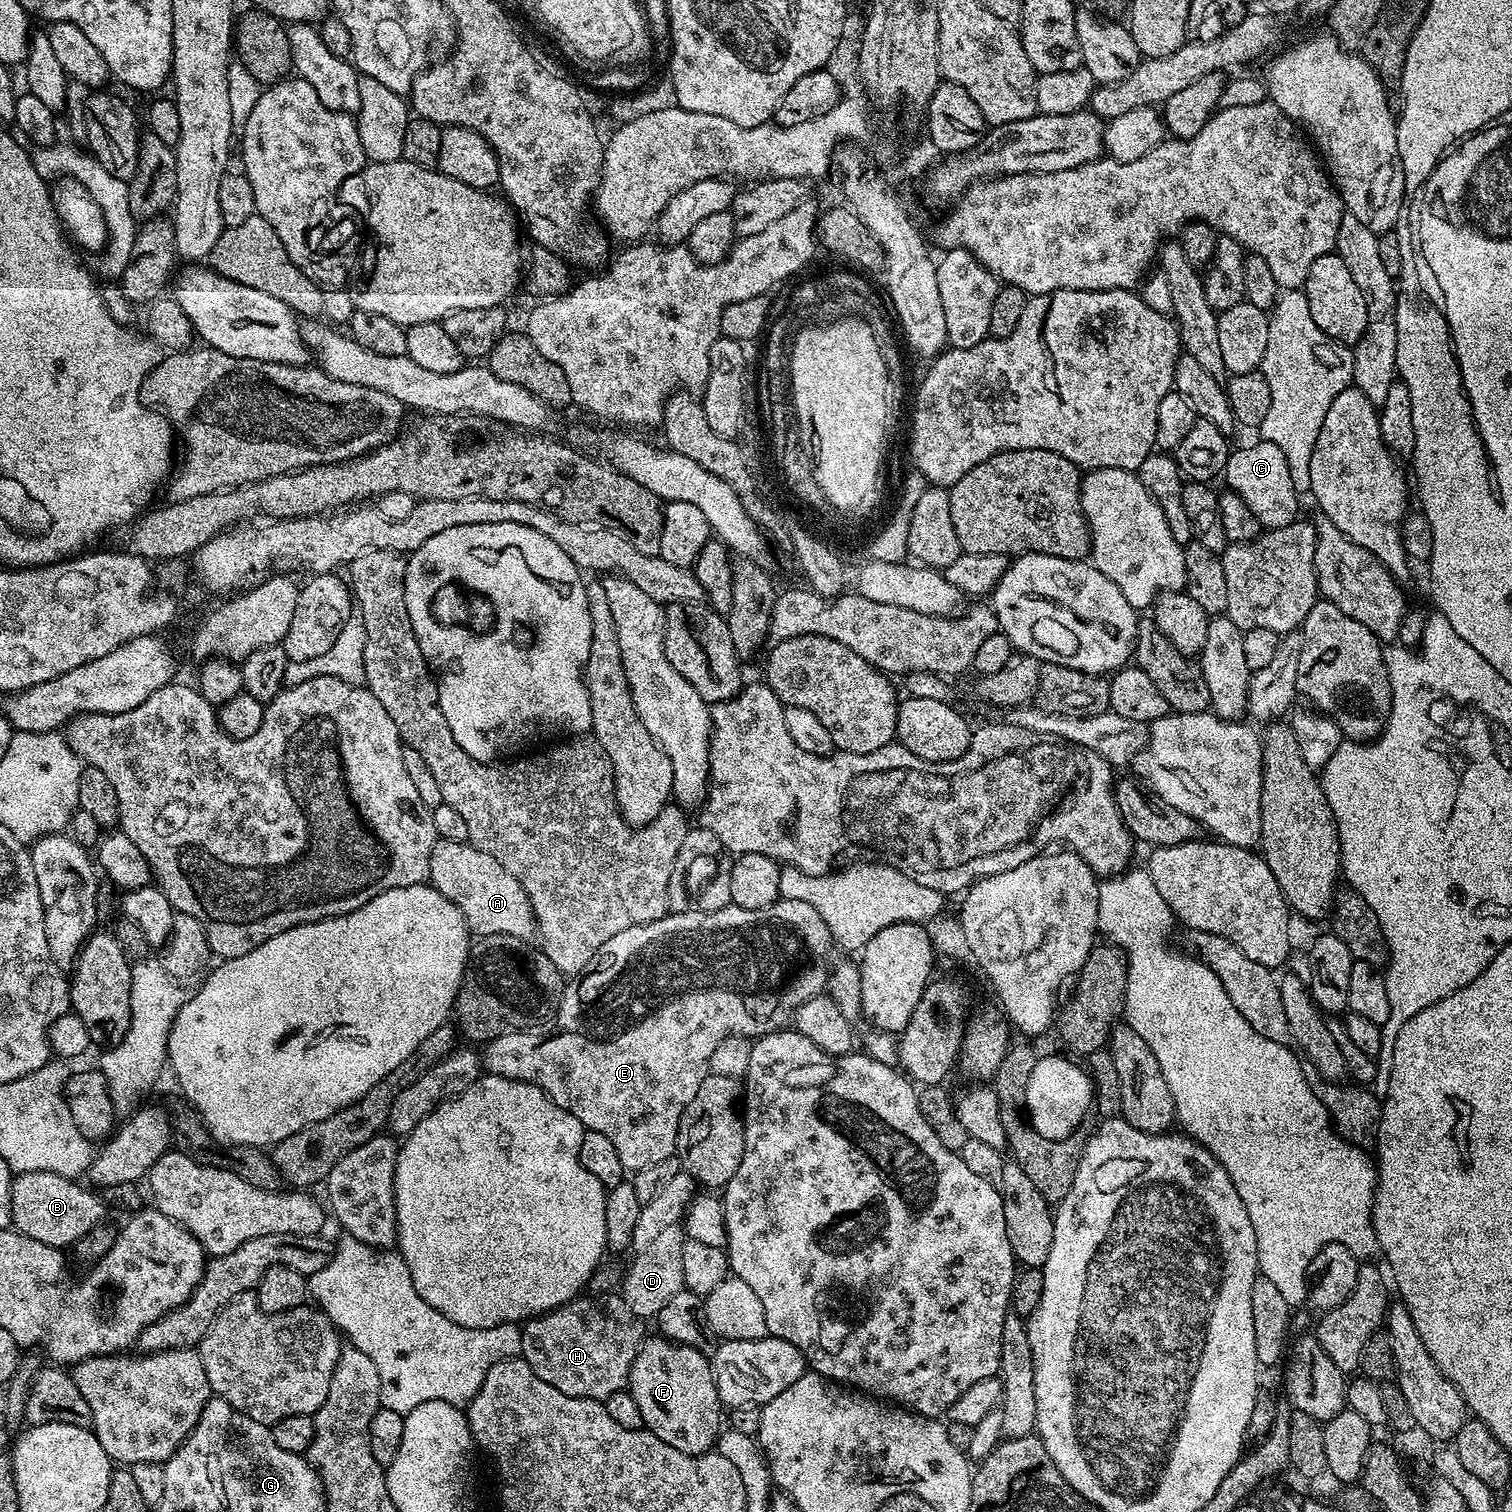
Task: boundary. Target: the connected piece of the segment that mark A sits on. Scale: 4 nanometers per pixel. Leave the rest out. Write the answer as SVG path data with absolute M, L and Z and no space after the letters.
M437 839L430 854L430 883L458 906L464 921L477 937L510 934L519 940L531 941L537 935L536 919L518 878L514 878L502 862L490 858L490 854L478 850L470 842Z

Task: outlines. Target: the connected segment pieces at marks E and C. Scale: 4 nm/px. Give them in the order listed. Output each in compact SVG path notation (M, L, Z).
M775 900L762 910L742 910L736 904L713 912L689 910L687 912L672 912L660 920L651 920L648 924L630 926L630 930L621 930L614 934L587 966L586 971L575 982L569 983L560 999L556 1010L554 1023L547 1030L529 1030L526 1032L507 1032L487 1041L482 1052L482 1068L489 1076L501 1076L511 1080L521 1080L527 1084L537 1084L547 1096L562 1110L574 1114L578 1122L589 1132L601 1132L614 1142L614 1150L618 1150L618 1158L622 1158L622 1166L629 1173L635 1174L646 1166L654 1166L654 1162L666 1162L666 1158L677 1155L676 1139L678 1126L686 1106L698 1094L698 1086L702 1086L704 1077L709 1075L710 1065L717 1055L716 1052L724 1044L727 1036L752 1036L759 1038L785 1027L789 1023L790 1012L784 1009L784 996L776 987L784 980L784 975L799 962L803 956L809 956L808 981L804 984L805 997L818 996L825 991L829 983L829 969L824 969L820 959L834 948L833 935L822 915L807 902Z
M1262 438L1254 446L1233 447L1229 451L1222 480L1228 483L1225 484L1227 491L1238 494L1238 498L1250 506L1250 514L1254 514L1254 518L1265 529L1281 528L1293 524L1298 518L1299 512L1296 511L1300 508L1301 497L1290 479L1286 456L1282 450L1278 450L1278 446L1274 446L1274 442Z

